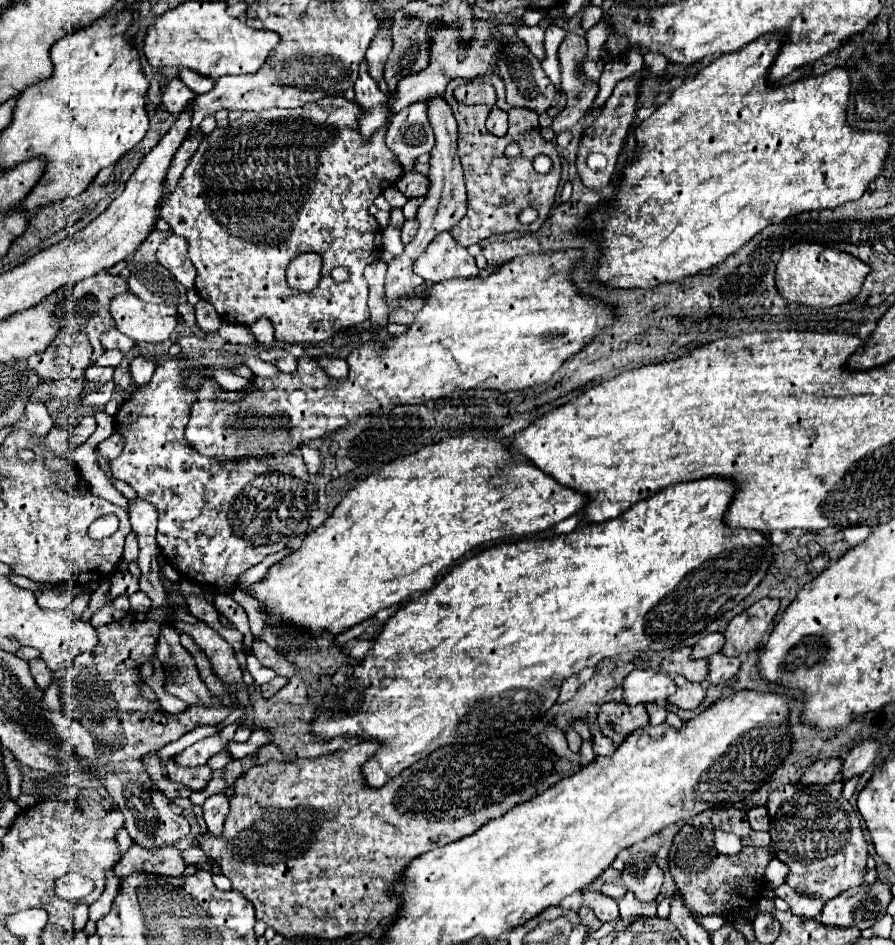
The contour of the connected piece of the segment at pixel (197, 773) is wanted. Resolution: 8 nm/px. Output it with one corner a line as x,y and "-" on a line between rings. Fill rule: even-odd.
173,758
167,762
167,766
169,766
169,778
173,782
181,782
181,784
189,786
191,790
203,790
205,784
209,782
209,776
211,776
211,768
209,766
179,768

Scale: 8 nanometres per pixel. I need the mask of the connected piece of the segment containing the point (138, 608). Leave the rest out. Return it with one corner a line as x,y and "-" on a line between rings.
140,590
129,596
130,609
135,612
146,612
151,608
151,600

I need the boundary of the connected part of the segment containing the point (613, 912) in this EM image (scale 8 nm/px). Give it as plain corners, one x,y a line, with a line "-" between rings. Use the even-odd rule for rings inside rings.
583,892
583,902
585,906
589,906
597,918
605,924
605,922
619,922
619,908
617,902
605,894
597,894
597,892

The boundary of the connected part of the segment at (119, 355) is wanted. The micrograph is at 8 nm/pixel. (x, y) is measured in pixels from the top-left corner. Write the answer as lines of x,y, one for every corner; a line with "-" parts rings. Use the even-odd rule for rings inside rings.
105,350
99,358
96,360
96,364
99,366
119,366
121,360
125,358
123,352
115,352
115,350

